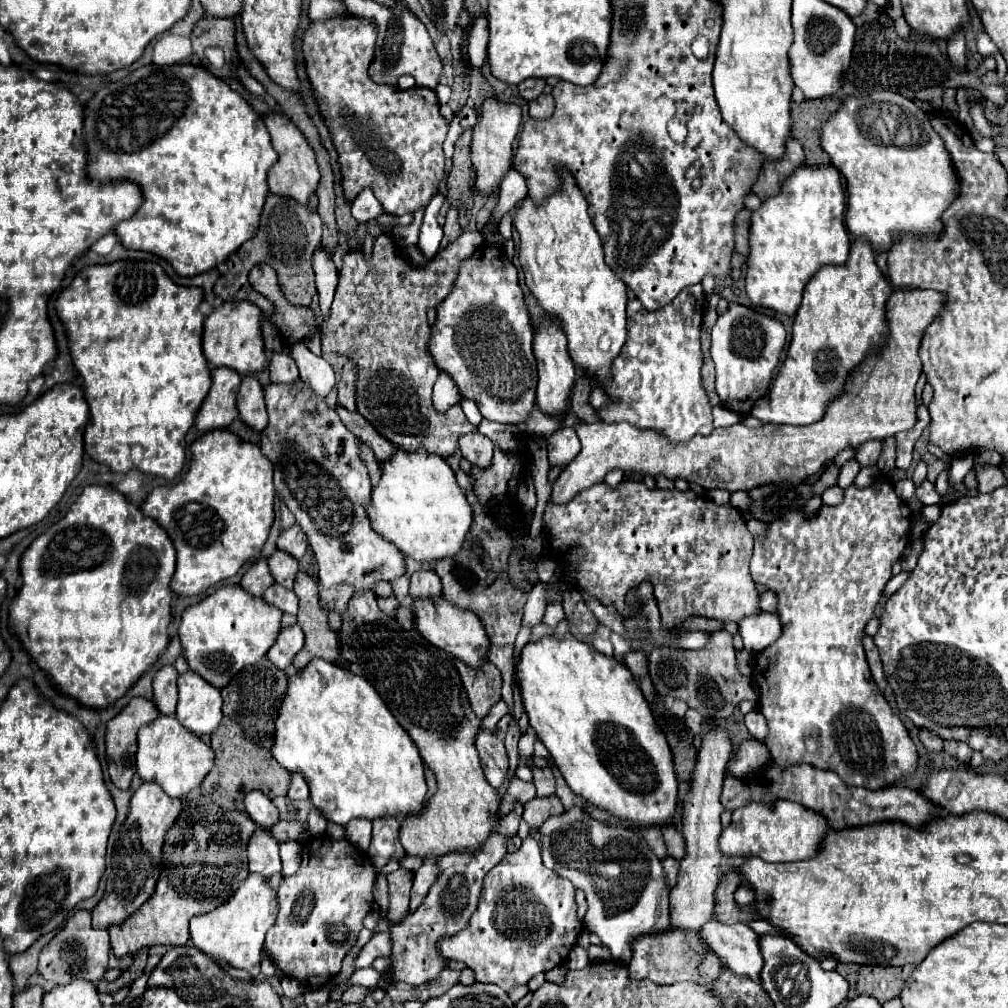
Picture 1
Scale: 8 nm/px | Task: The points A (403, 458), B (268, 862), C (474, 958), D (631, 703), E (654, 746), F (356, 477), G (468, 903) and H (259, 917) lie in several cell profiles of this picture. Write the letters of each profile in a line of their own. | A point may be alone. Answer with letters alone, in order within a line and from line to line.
A
B
C
D E
F
G
H

